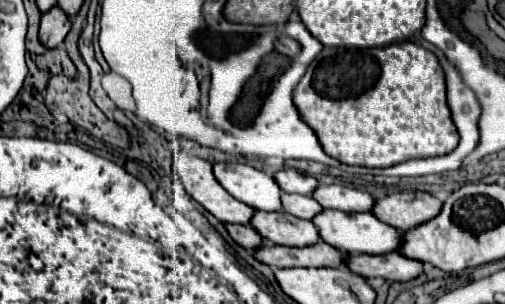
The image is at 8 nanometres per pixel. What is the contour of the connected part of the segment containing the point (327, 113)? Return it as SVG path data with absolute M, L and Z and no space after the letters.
M397 42L385 48L331 48L325 46L311 62L293 90L295 108L301 120L311 126L323 150L343 162L367 168L387 168L413 158L443 156L459 142L445 98L445 74L433 52L415 42Z

